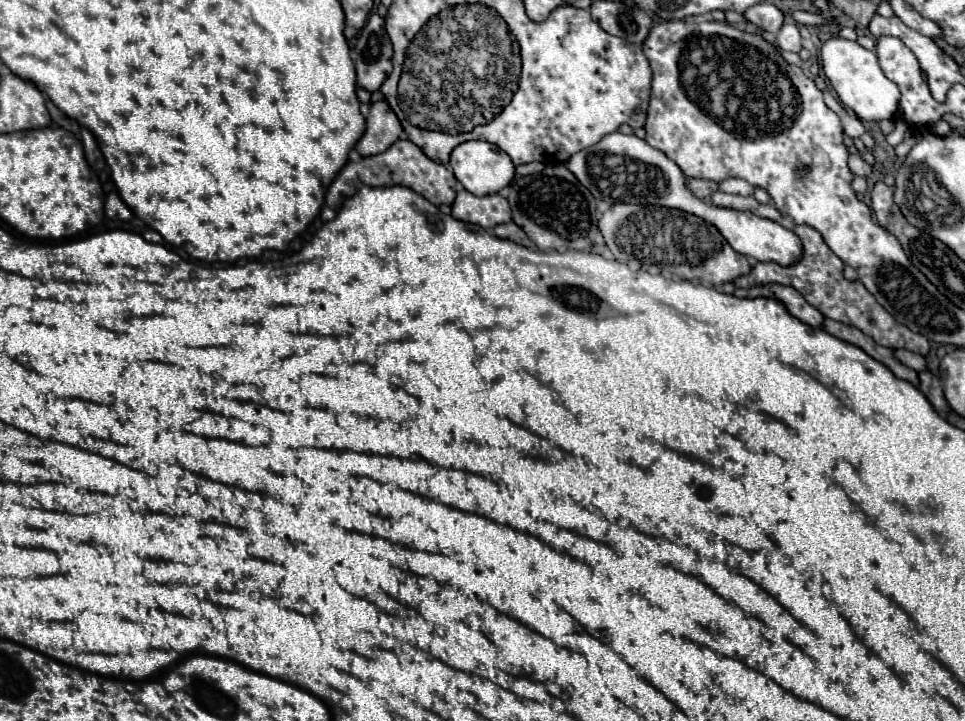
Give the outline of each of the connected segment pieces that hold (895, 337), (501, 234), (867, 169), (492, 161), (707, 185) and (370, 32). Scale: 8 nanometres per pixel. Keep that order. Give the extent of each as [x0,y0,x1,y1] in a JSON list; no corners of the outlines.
[[734,226,930,356],[494,222,536,250],[848,156,872,176],[450,140,514,196],[688,180,718,200],[352,12,392,92]]

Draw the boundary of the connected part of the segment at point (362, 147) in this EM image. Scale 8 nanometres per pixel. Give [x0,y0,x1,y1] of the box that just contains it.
[356,100,402,156]

